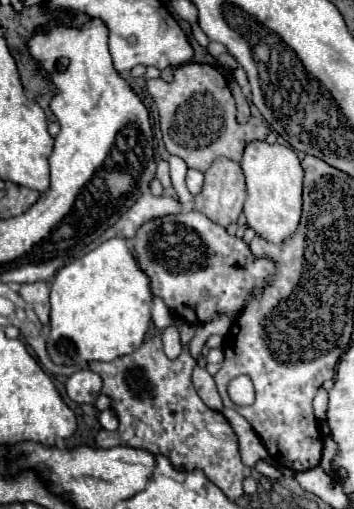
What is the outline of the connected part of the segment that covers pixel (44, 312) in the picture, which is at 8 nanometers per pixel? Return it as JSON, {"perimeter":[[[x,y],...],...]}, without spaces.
{"perimeter":[[[36,281],[36,283],[24,283],[20,285],[20,291],[18,295],[30,303],[38,315],[38,319],[46,325],[48,323],[48,315],[50,315],[50,303],[48,303],[48,287],[42,283],[42,281]]]}

